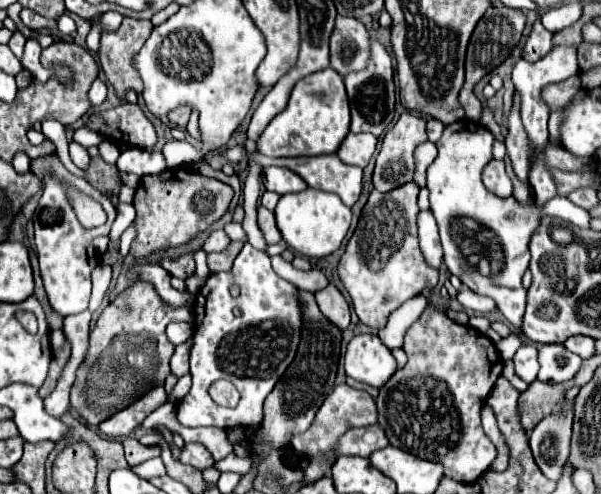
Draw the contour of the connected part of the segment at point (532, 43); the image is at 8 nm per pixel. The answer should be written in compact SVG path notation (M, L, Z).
M537 20L533 24L533 30L531 30L529 38L527 38L527 44L525 44L525 50L523 50L523 58L527 62L541 60L553 48L551 38L553 38L553 34L549 30L545 30L543 24Z

